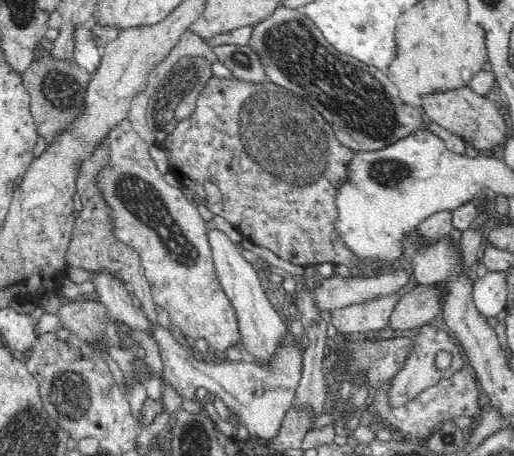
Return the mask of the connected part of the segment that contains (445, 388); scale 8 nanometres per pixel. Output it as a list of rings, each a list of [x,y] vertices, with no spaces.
[[[469,367],[444,375],[435,386],[429,386],[421,392],[422,394],[419,394],[417,399],[403,407],[393,408],[389,405],[388,390],[391,381],[392,378],[371,391],[368,408],[377,413],[382,420],[386,420],[391,426],[399,428],[402,435],[405,434],[414,440],[428,438],[444,422],[449,422],[460,416],[473,418],[474,415],[479,414],[479,386]]]

